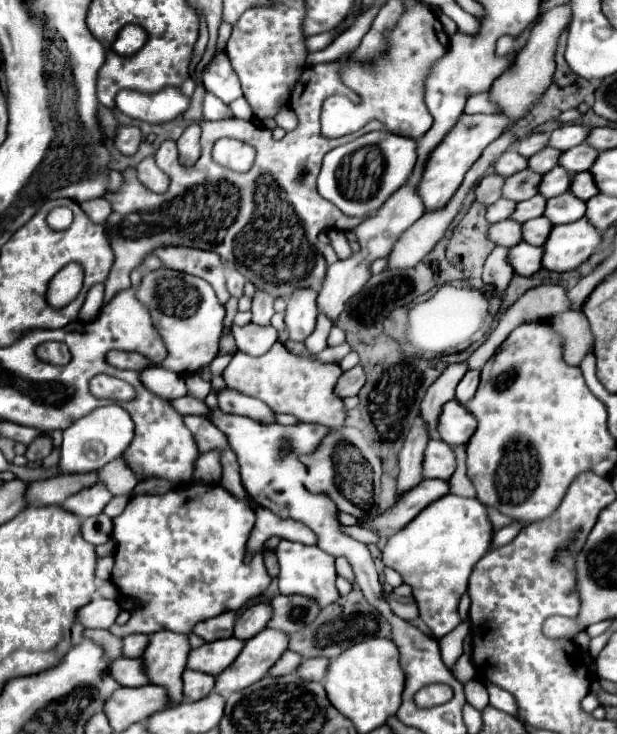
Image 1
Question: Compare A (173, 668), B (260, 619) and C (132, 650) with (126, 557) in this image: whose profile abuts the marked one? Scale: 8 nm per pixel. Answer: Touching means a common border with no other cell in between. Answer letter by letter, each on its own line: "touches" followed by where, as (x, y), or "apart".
A: touches (168, 630)
B: touches (245, 607)
C: touches (136, 633)

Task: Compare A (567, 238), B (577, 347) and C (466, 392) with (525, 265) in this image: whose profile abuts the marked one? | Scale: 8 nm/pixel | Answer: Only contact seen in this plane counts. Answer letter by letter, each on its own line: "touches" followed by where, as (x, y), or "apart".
A: touches (542, 256)
B: apart
C: apart

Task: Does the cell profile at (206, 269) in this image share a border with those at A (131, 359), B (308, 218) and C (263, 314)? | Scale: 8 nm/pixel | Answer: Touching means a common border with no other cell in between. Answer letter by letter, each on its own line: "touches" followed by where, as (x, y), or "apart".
A: touches (199, 278)
B: touches (188, 247)
C: apart

